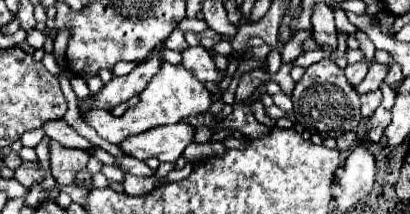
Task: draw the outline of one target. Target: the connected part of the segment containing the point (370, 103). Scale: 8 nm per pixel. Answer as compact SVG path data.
M371 92L366 94L366 96L360 96L360 100L362 100L362 116L370 118L374 114L374 110L380 106L382 94L380 92Z

